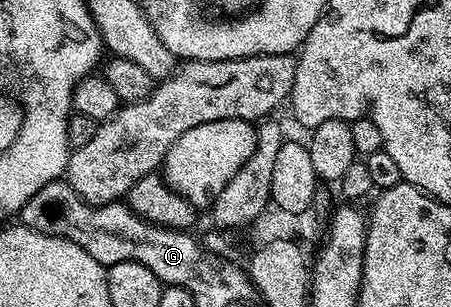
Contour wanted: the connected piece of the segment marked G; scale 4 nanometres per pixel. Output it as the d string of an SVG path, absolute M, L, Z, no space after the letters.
M60 178L41 186L29 202L19 211L18 219L27 228L32 228L35 232L49 234L50 236L60 236L85 250L89 258L97 258L97 262L104 266L110 266L117 262L132 260L141 262L157 274L157 278L164 286L175 286L178 280L187 280L191 272L195 272L195 260L205 260L205 252L197 241L191 237L192 233L187 230L177 228L162 228L160 224L151 224L138 216L125 202L116 202L113 204L90 204L85 202L73 190L73 186L68 184L66 179Z

